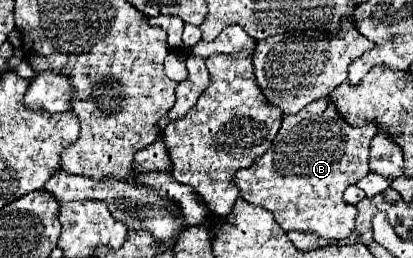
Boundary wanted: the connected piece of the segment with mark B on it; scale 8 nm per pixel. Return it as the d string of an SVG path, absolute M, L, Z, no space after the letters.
M322 97L296 115L284 115L272 147L252 167L236 171L232 183L240 189L244 201L272 211L284 231L294 229L342 241L354 231L358 215L358 209L348 205L342 195L348 185L370 171L368 153L376 131L374 121L364 127L348 125L330 97Z

